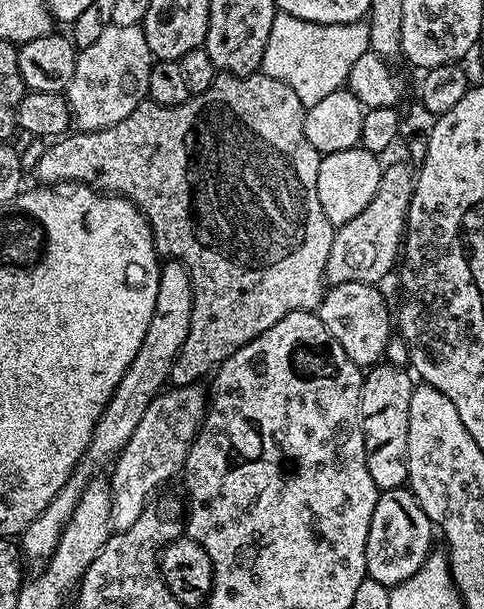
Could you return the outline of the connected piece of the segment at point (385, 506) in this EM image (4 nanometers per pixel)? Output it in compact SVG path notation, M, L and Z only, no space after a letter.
M410 488L382 490L373 507L373 519L369 519L369 539L365 543L368 577L388 587L408 581L433 551L431 533L431 520L425 515L421 503Z

